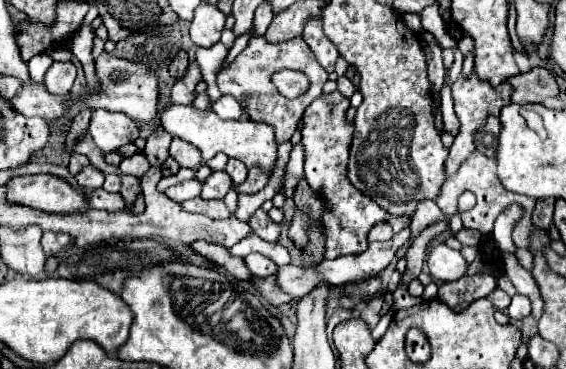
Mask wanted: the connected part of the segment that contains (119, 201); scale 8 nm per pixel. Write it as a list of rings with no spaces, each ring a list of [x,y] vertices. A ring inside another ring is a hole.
[[[95,189],[95,195],[89,195],[89,191],[85,191],[85,199],[91,209],[105,209],[113,213],[125,209],[121,193],[107,193],[105,189]]]

